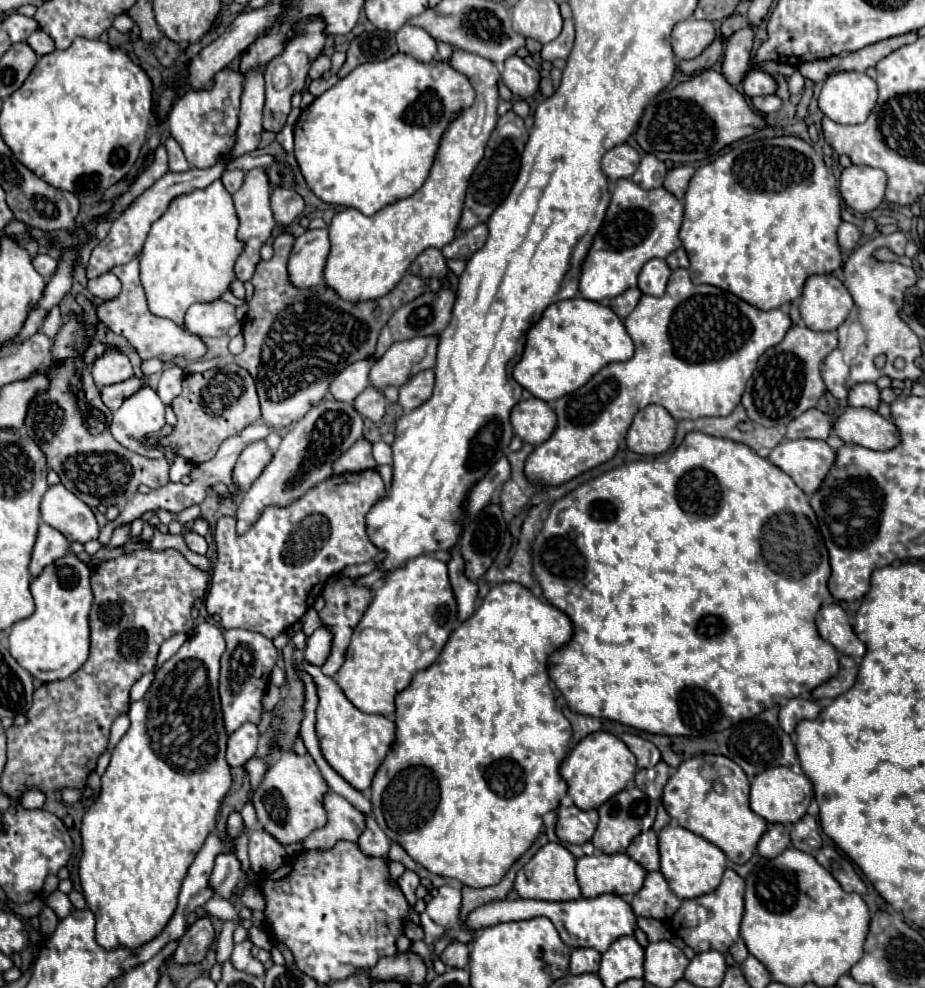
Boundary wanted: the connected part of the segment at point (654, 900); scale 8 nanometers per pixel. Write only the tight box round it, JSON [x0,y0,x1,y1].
[630,872,680,920]

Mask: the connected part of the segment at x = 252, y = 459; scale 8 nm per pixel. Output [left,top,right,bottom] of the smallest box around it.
[232,440,272,492]

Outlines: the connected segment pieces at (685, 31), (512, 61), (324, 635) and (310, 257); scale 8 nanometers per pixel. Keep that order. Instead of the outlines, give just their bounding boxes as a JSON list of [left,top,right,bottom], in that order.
[[670,18,716,60],[502,54,540,100],[304,626,332,666],[288,230,328,290]]

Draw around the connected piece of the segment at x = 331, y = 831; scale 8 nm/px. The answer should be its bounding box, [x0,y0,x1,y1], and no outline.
[304,792,364,850]

